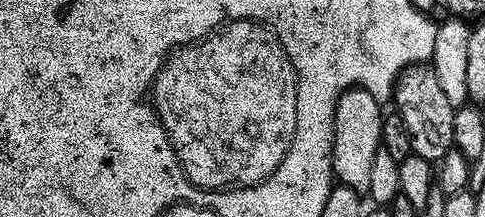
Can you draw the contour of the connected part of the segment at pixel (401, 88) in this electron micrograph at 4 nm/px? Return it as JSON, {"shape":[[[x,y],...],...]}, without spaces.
{"shape":[[[425,62],[406,66],[394,84],[392,101],[396,105],[396,113],[405,123],[411,154],[433,163],[441,162],[443,156],[453,148],[456,109],[445,96],[445,92],[442,92],[433,66]]]}

